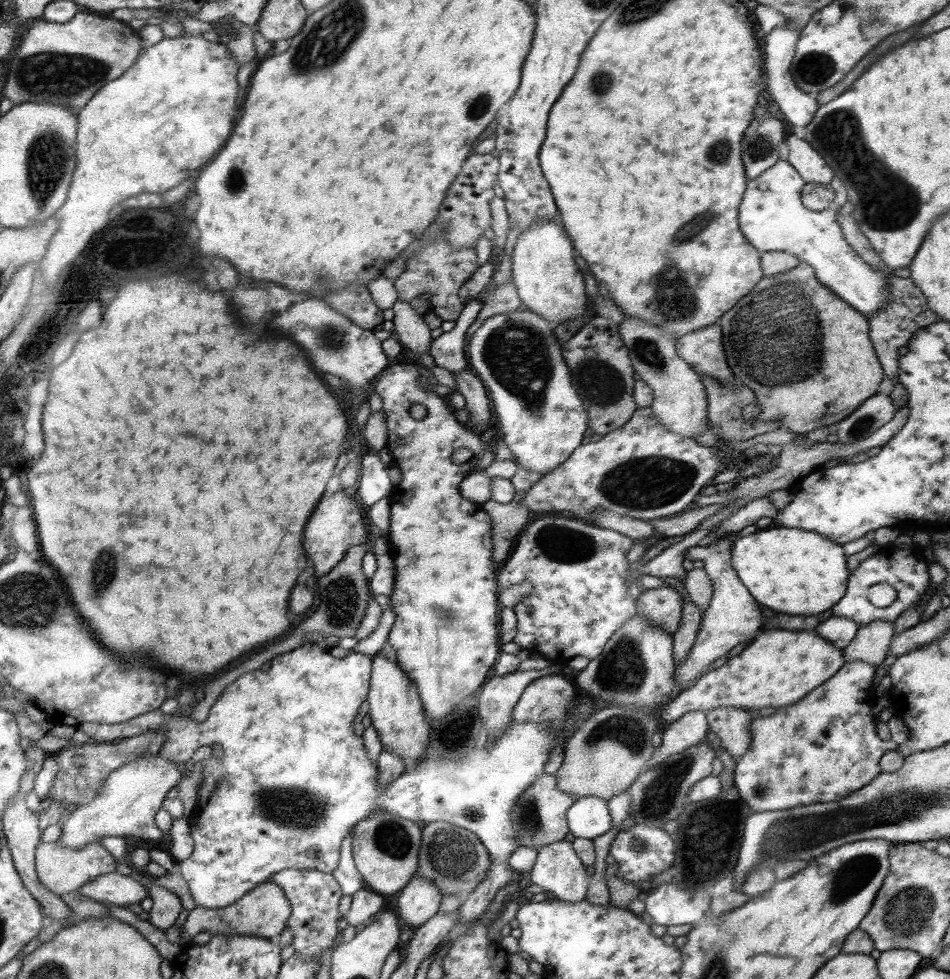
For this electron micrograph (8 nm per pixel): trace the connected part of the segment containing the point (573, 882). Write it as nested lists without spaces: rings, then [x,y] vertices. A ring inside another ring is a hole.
[[[566,839],[551,842],[539,848],[530,875],[535,890],[542,890],[545,893],[552,892],[555,898],[564,902],[580,902],[586,898],[589,888],[586,866],[578,858],[576,851],[573,849],[573,844]]]

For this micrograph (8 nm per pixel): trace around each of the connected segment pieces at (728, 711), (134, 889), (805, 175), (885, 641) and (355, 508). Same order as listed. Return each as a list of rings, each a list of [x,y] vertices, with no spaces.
[[[717,706],[706,714],[709,730],[720,738],[723,750],[735,758],[744,756],[751,748],[754,711]]]
[[[114,871],[97,876],[94,880],[83,884],[79,891],[96,902],[108,902],[124,907],[130,904],[140,904],[149,892],[144,884],[128,875]]]
[[[788,131],[783,151],[785,159],[806,183],[829,184],[834,179],[832,168],[807,140],[802,140]]]
[[[875,620],[860,626],[854,638],[843,648],[843,663],[862,661],[878,667],[886,656],[895,635],[892,622]]]
[[[342,489],[328,498],[322,498],[316,506],[314,514],[310,516],[304,532],[304,552],[314,562],[316,576],[326,576],[340,563],[352,544],[365,544],[371,542],[373,534],[364,526],[360,514],[360,502],[354,492]]]

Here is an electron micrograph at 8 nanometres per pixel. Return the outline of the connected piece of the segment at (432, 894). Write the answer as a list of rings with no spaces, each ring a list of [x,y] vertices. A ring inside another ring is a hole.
[[[414,876],[400,890],[397,903],[397,916],[405,922],[406,928],[417,929],[438,912],[441,898],[440,889],[431,880],[423,876]]]

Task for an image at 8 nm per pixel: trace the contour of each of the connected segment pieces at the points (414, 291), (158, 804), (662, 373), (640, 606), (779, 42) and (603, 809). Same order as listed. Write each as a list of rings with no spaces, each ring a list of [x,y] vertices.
[[[438,239],[426,246],[418,247],[415,255],[406,261],[404,272],[393,283],[400,301],[410,302],[419,294],[429,294],[431,311],[442,321],[457,322],[464,308],[459,292],[461,286],[477,269],[477,252],[473,248],[454,248],[444,239]]]
[[[159,754],[138,756],[136,760],[108,775],[96,799],[92,799],[88,805],[73,809],[61,827],[59,842],[68,848],[84,848],[88,844],[99,843],[105,836],[138,836],[150,841],[160,840],[164,832],[158,829],[154,816],[162,809],[162,801],[166,799],[168,791],[178,786],[183,775],[176,767],[176,762],[162,758]]]
[[[624,316],[619,325],[619,333],[628,349],[629,357],[636,377],[643,380],[653,392],[653,401],[649,406],[653,415],[670,431],[695,438],[704,432],[709,424],[707,414],[706,391],[701,376],[677,355],[678,338],[635,317]]]
[[[671,587],[644,589],[636,600],[638,616],[657,624],[668,634],[673,635],[683,623],[683,607],[680,595]]]
[[[785,21],[781,25],[767,31],[764,39],[765,43],[761,47],[764,56],[762,66],[767,92],[786,117],[785,124],[789,129],[805,128],[812,122],[812,118],[815,118],[816,112],[819,110],[817,98],[812,98],[807,92],[800,90],[794,84],[789,70],[795,56],[798,38],[800,38],[800,30],[797,30],[791,22]]]
[[[584,796],[574,800],[566,814],[569,832],[575,838],[593,841],[613,827],[608,801],[600,796]]]

